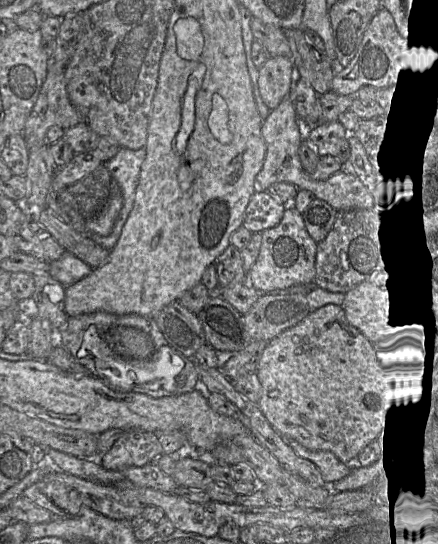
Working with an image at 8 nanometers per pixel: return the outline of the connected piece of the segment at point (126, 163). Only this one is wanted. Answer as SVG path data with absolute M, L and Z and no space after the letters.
M121 147L114 157L103 163L110 173L112 180L117 183L121 189L123 206L113 226L112 232L108 236L100 236L97 234L89 234L88 236L95 243L108 251L110 251L118 241L122 227L133 207L140 167L145 159L145 155L145 148L132 150Z

